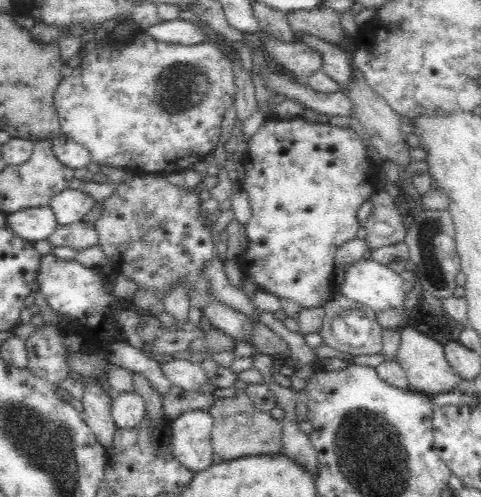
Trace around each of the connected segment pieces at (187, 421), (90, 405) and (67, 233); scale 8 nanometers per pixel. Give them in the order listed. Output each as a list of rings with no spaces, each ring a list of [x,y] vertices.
[[[204,409],[184,412],[172,422],[169,448],[182,466],[197,473],[212,464],[213,428],[213,417]]]
[[[96,383],[84,385],[84,390],[85,393],[81,399],[84,411],[81,418],[95,434],[97,441],[105,448],[107,456],[112,456],[114,454],[114,449],[112,449],[114,432],[118,429],[111,414],[113,397],[110,397]]]
[[[83,220],[58,225],[47,239],[53,247],[70,246],[77,251],[96,246],[99,240],[94,223]]]

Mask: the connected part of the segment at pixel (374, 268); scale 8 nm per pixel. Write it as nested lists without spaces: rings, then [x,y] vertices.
[[[373,258],[352,262],[342,276],[340,294],[356,300],[376,314],[405,306],[407,293],[403,290],[401,275]]]

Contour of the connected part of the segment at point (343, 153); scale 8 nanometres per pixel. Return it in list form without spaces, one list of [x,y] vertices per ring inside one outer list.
[[[267,118],[260,125],[259,129],[249,140],[248,151],[241,161],[245,168],[245,177],[242,179],[242,189],[247,192],[249,204],[252,209],[252,216],[245,223],[246,236],[248,236],[248,244],[244,254],[238,258],[239,264],[243,267],[248,278],[252,278],[258,290],[278,297],[280,300],[290,299],[302,308],[323,307],[327,300],[334,295],[334,284],[331,278],[335,268],[334,258],[336,251],[341,244],[348,240],[355,239],[358,236],[358,230],[362,223],[356,217],[358,209],[367,204],[372,194],[372,186],[368,184],[372,176],[376,176],[376,170],[372,168],[372,160],[370,160],[366,147],[362,143],[362,139],[350,127],[332,126],[330,123],[315,123],[307,119],[282,119]]]

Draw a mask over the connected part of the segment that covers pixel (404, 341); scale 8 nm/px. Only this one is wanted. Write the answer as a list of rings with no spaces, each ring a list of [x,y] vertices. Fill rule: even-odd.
[[[402,325],[400,332],[401,344],[395,361],[400,363],[400,366],[406,373],[409,390],[419,391],[429,396],[434,393],[458,390],[457,386],[463,378],[458,376],[446,361],[444,357],[444,342],[436,342],[434,338],[426,336],[419,330],[414,330],[414,327]]]

